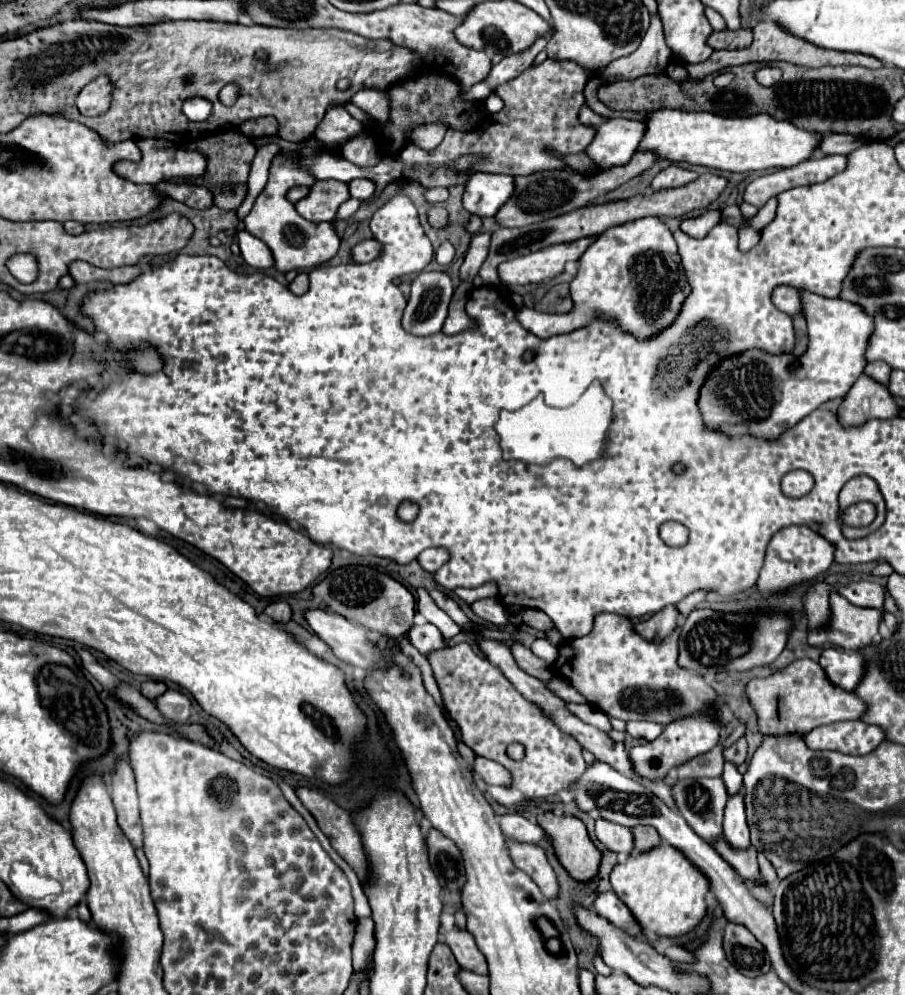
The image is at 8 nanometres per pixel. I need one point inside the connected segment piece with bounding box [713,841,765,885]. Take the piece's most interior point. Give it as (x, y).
(745, 863)

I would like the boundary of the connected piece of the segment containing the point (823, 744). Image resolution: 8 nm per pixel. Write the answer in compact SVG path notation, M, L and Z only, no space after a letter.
M845 721L844 726L820 726L807 733L809 749L831 749L847 755L867 755L885 739L885 731L862 721Z

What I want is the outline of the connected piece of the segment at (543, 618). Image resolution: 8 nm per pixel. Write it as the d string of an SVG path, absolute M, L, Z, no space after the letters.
M525 609L523 611L523 623L533 627L533 629L537 629L537 631L543 631L543 633L555 629L553 621L543 611L539 611L539 609Z

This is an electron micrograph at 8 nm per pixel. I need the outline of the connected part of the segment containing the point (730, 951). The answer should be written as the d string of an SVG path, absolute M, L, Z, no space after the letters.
M727 923L723 931L723 949L733 967L747 973L747 977L759 977L771 971L771 961L765 947L741 925Z

